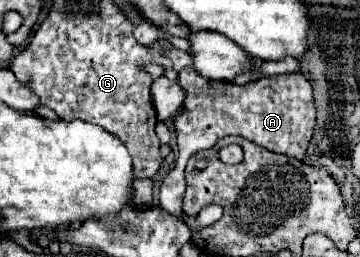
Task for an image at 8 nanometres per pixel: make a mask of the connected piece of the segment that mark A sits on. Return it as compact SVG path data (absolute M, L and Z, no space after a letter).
M186 66L178 74L178 84L186 90L186 100L180 114L174 116L178 142L176 166L160 186L158 200L166 212L176 216L182 214L182 194L186 190L184 164L188 162L188 158L198 150L212 148L220 138L228 134L238 134L262 146L264 150L304 160L314 132L316 106L312 98L312 86L300 72L278 74L250 82L246 86L236 86L220 80L206 80L198 76L190 66Z

